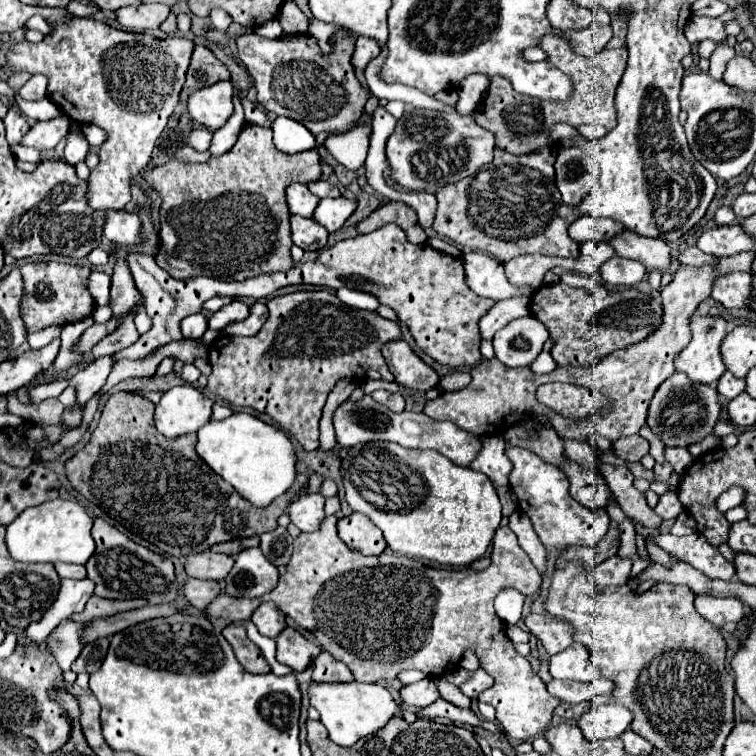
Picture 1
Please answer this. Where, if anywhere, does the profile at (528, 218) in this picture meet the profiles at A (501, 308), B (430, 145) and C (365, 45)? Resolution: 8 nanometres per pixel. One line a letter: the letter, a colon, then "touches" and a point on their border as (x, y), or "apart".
A: apart
B: touches (471, 173)
C: apart

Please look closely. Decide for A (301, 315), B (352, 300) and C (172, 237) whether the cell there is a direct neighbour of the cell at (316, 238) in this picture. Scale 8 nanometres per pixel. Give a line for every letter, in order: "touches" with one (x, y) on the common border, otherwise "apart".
A: apart
B: apart
C: touches (290, 230)

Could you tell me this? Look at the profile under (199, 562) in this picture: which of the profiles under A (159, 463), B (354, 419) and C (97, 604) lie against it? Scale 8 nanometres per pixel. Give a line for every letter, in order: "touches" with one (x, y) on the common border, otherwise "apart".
A: touches (198, 552)
B: apart
C: apart

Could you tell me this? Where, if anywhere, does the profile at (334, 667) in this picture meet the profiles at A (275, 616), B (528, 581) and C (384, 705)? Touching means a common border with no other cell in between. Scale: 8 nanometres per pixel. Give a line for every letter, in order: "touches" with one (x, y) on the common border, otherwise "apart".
A: apart
B: touches (340, 661)
C: touches (332, 682)

